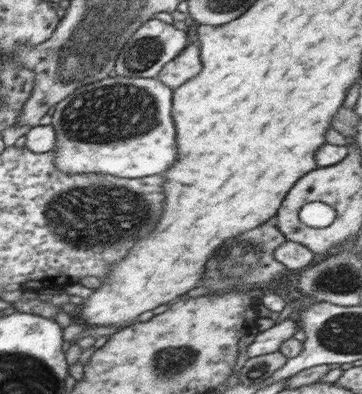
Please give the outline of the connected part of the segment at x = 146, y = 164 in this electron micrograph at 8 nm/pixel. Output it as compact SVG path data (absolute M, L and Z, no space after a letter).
M107 77L78 87L53 107L54 164L66 174L105 174L120 178L161 175L175 161L175 128L170 116L172 88L159 79Z

